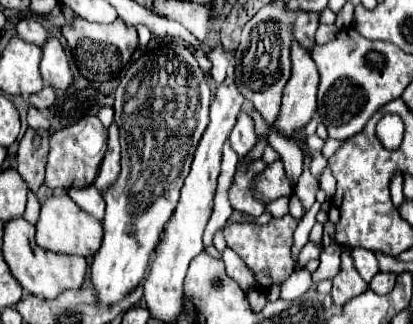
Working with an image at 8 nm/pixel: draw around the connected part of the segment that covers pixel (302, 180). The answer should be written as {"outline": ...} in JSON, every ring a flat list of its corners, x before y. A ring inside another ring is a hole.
{"outline":[[306,164,306,170,302,172,302,176,298,178,298,184,294,188,294,194,302,200,304,212,308,212,310,206,314,204,314,198,316,198,318,188,320,188,320,184,318,184,318,180,314,176,310,178,310,170,308,170,308,164]]}

